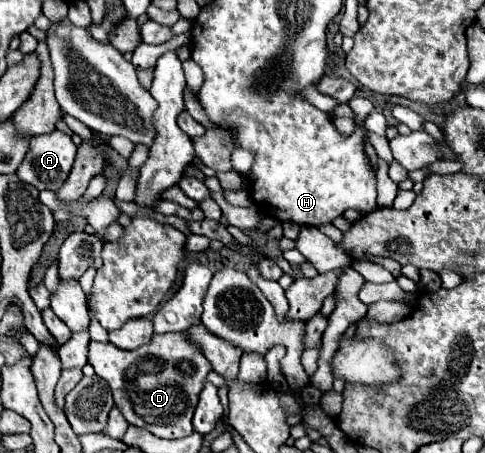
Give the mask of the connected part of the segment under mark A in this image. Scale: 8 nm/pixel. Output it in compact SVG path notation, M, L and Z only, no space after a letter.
M53 131L49 135L31 137L29 151L21 161L17 175L21 181L41 189L59 189L71 171L77 147L69 135Z

